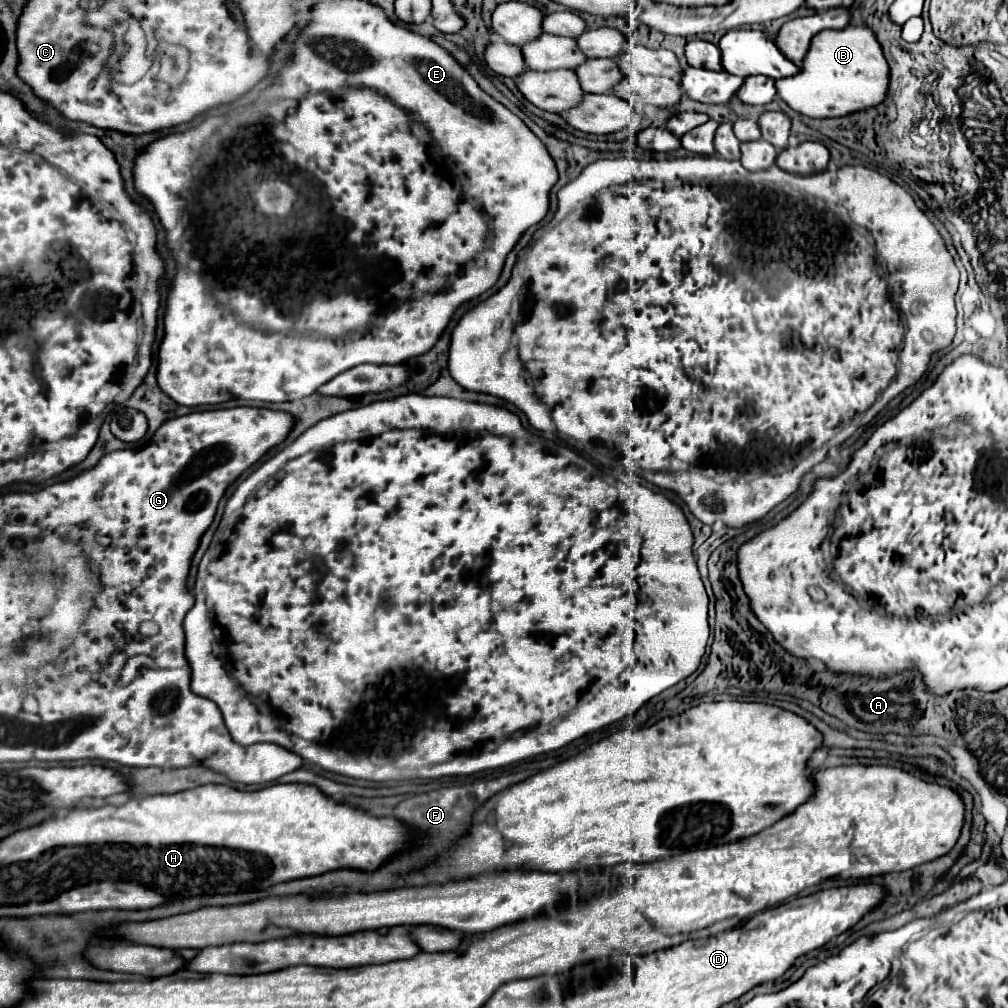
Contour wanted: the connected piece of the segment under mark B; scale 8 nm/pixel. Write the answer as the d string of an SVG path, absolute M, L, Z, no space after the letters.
M844 27L838 31L822 31L812 39L810 51L804 57L804 67L794 77L776 81L778 95L798 113L826 119L844 117L854 111L874 107L884 101L888 91L888 63L882 47L868 27Z

